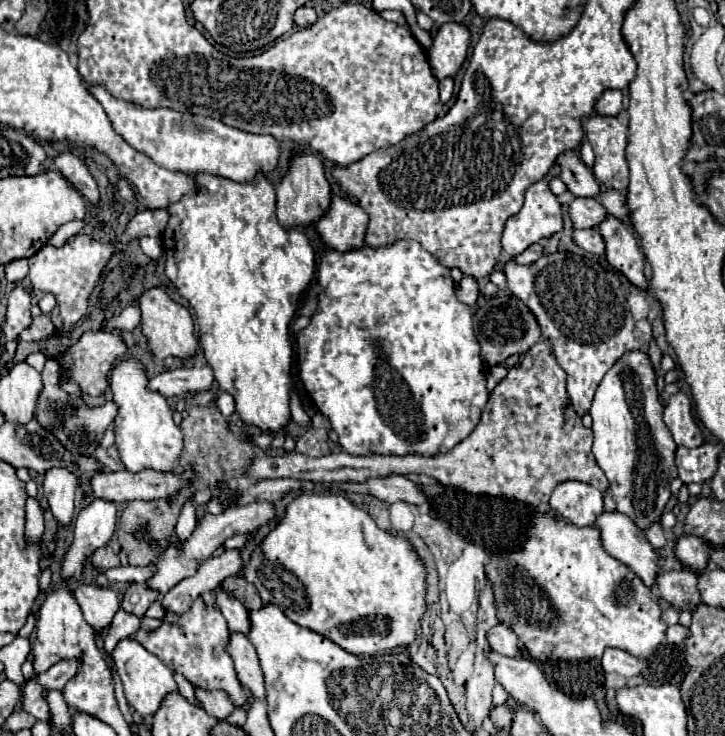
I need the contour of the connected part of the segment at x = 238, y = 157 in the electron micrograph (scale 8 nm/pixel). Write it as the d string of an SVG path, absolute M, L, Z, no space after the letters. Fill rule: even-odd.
M91 84L87 90L107 112L113 130L137 152L147 154L159 166L185 174L207 172L235 182L249 182L257 172L269 172L277 166L279 142L273 136L249 134L221 120L197 114L185 114L171 108L143 108L135 102L119 100L103 84Z

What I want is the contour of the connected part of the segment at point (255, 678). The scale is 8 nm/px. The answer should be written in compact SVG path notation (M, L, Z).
M239 632L231 634L231 642L229 642L227 650L233 656L239 682L249 688L253 698L265 700L265 682L263 682L259 656L257 656L253 644L249 642L249 638L245 634L239 634Z

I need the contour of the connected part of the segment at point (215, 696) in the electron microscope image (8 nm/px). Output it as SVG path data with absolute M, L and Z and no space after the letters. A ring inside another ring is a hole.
M195 688L195 694L197 694L199 702L201 702L201 708L203 708L205 712L209 712L211 716L215 716L215 718L225 718L225 716L229 716L231 710L235 708L235 706L229 702L229 698L227 698L225 692L209 692L209 690L199 690L199 688Z

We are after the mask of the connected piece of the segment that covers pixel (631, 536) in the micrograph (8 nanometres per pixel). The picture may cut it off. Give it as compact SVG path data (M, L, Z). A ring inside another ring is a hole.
M603 512L595 520L607 554L629 566L645 586L653 586L659 572L659 556L647 542L645 534L621 512Z

